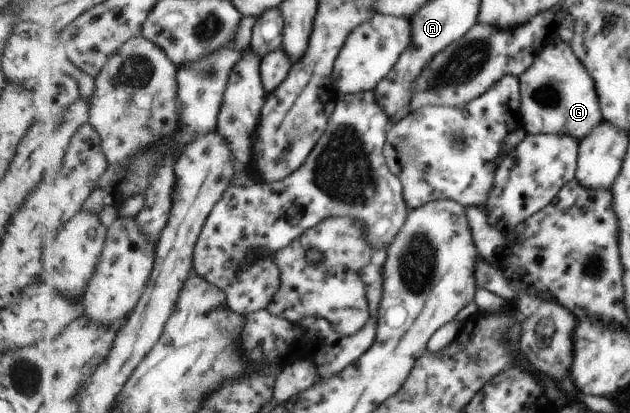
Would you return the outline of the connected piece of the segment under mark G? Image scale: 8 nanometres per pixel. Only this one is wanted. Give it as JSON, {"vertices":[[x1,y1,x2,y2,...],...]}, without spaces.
{"vertices":[[566,35,550,43,519,81,523,126,528,135,569,134,582,140,605,118,595,79,572,50]]}

